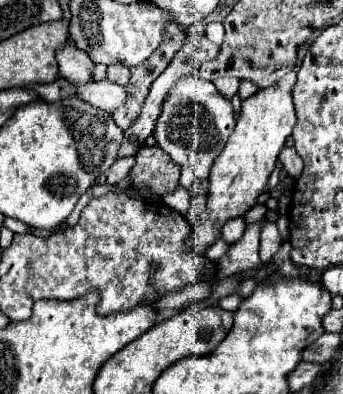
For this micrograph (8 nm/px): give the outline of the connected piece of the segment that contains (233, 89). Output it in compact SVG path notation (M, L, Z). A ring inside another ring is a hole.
M218 78L218 80L214 80L212 82L226 98L232 98L236 92L238 92L238 84L240 84L240 80L238 78Z

